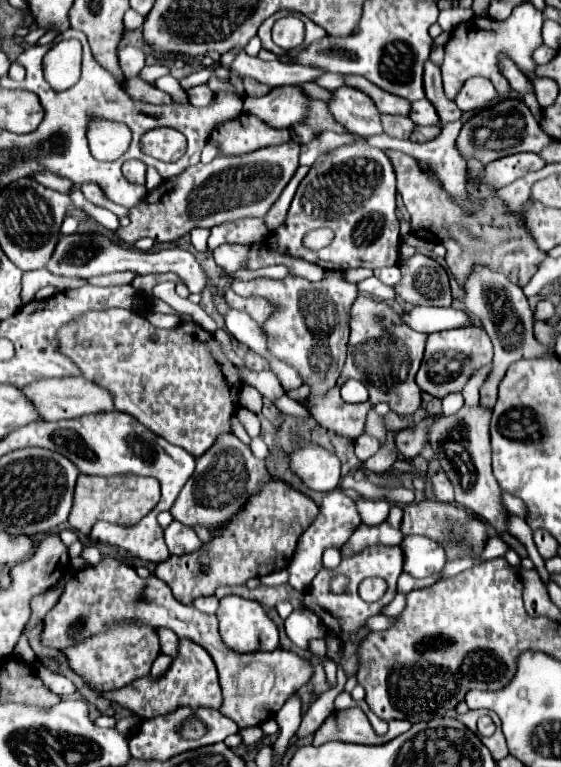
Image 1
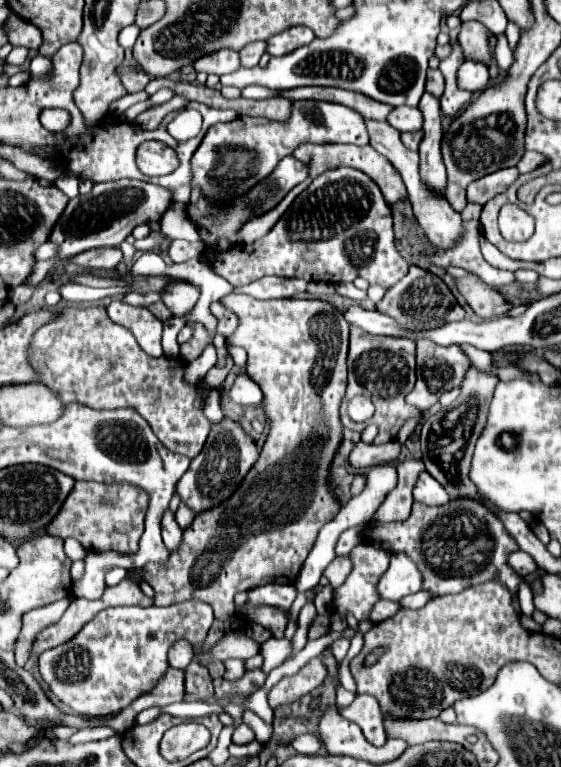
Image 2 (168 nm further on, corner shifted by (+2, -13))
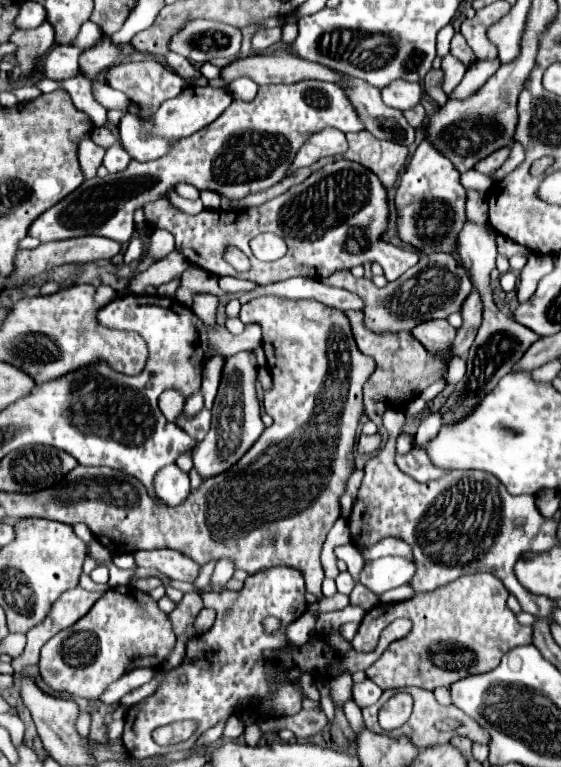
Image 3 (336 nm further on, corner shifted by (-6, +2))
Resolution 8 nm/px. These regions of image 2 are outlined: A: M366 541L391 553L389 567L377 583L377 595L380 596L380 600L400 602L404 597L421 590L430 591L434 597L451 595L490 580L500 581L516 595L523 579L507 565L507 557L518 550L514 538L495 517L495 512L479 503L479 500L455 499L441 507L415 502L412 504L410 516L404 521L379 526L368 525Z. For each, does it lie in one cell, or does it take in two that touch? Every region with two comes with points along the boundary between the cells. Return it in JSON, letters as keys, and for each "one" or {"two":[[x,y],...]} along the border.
{"A":{"two":[[391,553],[403,552],[415,563],[423,576],[423,589]]}}

